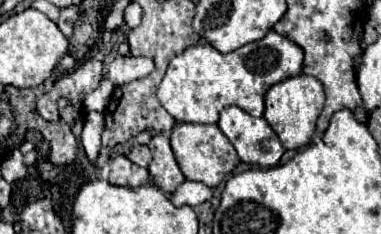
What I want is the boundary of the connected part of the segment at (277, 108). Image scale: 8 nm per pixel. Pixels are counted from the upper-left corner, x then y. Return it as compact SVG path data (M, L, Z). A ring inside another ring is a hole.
M300 74L294 78L286 78L268 90L264 118L268 120L268 124L272 124L272 130L280 136L280 142L284 144L284 148L298 150L312 140L312 136L316 132L316 120L318 120L322 108L324 108L322 82L314 76Z

